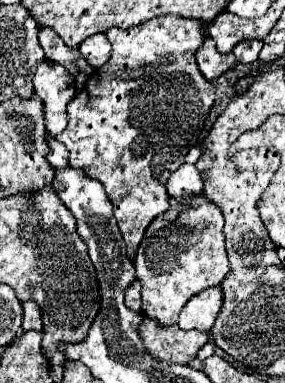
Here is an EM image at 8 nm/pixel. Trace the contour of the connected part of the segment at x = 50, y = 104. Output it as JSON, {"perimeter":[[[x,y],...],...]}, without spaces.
{"perimeter":[[[45,61],[37,67],[33,83],[35,83],[35,93],[43,101],[45,127],[51,135],[59,135],[67,127],[65,107],[77,93],[71,75],[61,65]]]}

